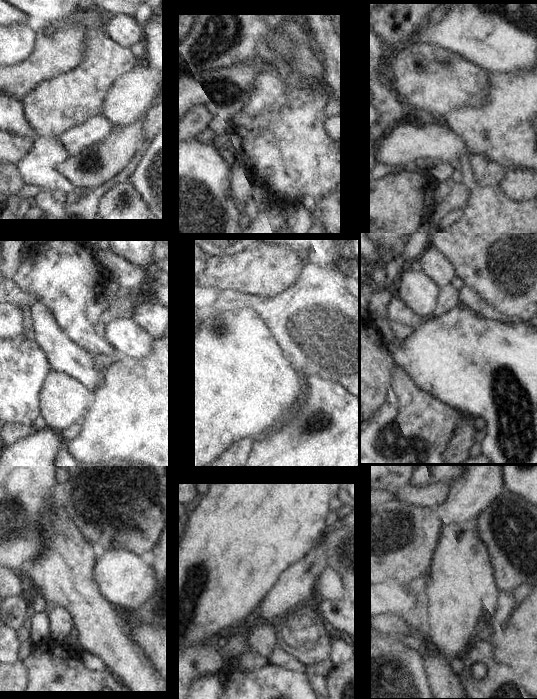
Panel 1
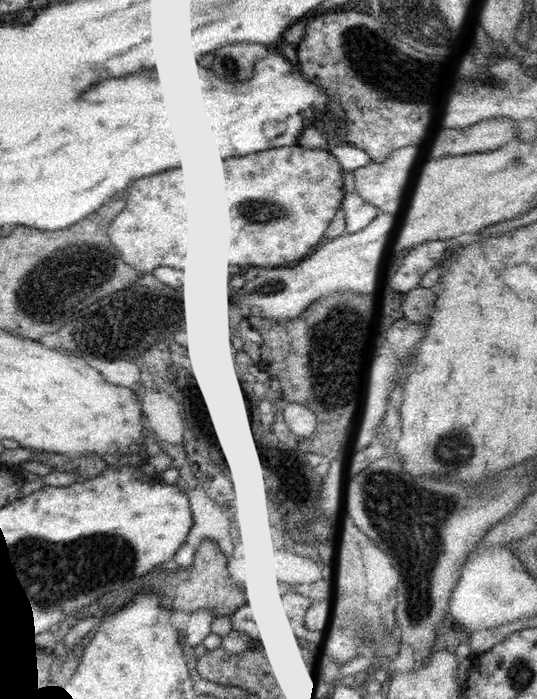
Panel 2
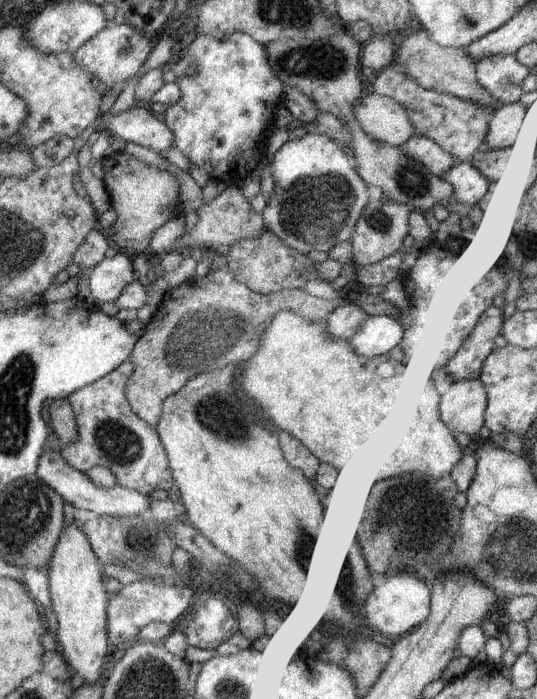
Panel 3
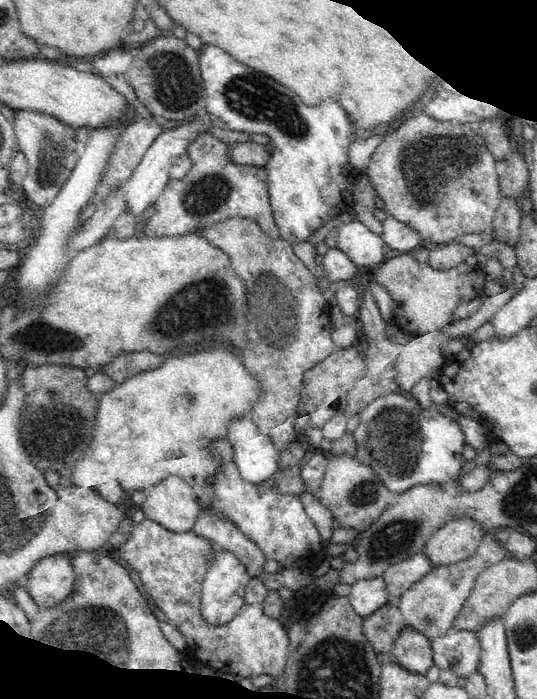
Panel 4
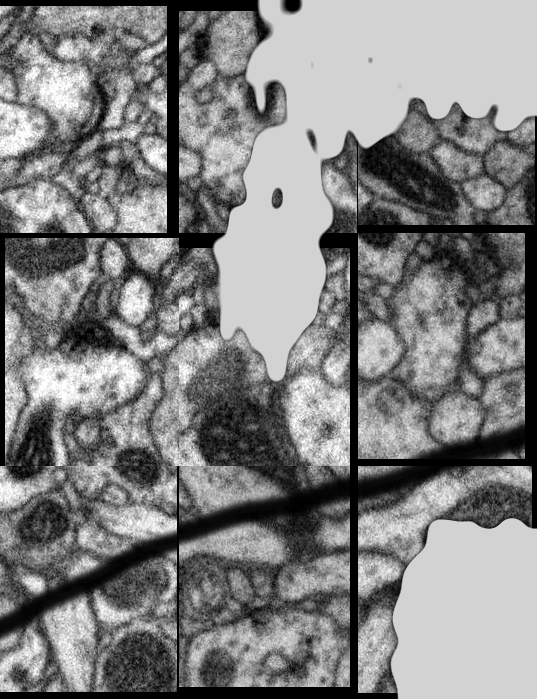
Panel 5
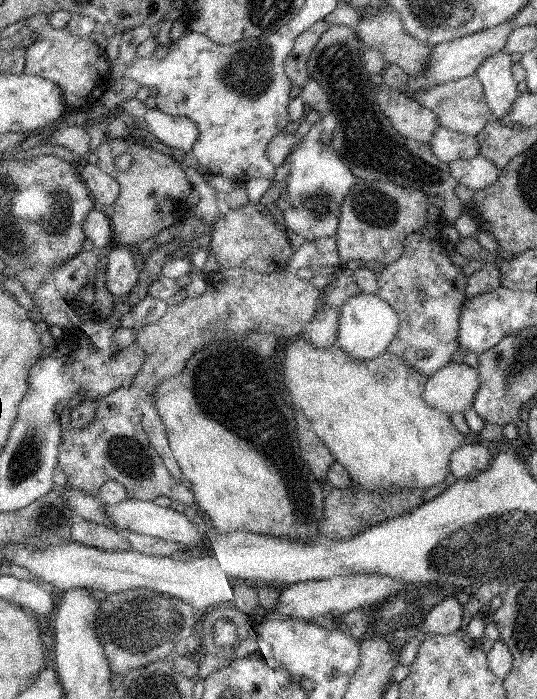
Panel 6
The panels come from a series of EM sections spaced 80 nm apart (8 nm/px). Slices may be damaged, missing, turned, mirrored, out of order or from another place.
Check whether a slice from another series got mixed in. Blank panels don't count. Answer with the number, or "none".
2

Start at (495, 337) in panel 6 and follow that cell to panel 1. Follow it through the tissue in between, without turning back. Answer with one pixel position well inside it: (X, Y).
(3, 321)

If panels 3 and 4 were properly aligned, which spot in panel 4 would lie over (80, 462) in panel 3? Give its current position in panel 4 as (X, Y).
(197, 154)

